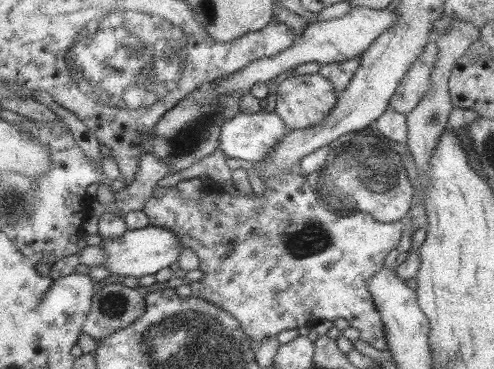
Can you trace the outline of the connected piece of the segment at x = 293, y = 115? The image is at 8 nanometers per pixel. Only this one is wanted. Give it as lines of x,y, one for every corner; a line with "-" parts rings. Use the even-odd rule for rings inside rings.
319,72
313,74
291,75
280,82
277,88
275,114
284,121
288,130
302,130
320,124
338,103
334,84

